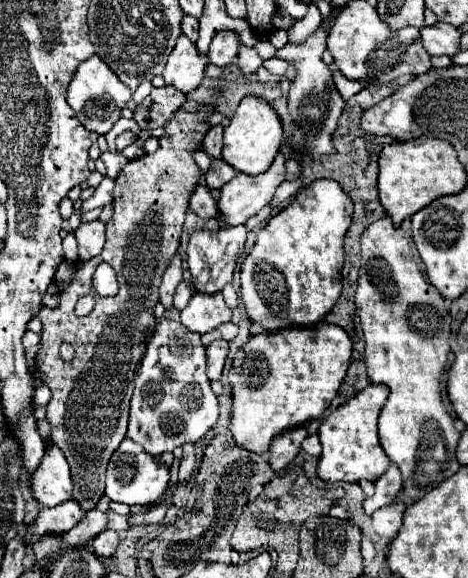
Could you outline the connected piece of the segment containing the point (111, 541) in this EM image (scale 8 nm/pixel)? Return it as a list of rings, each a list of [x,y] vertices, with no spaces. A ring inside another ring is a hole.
[[[102,530],[94,540],[92,540],[92,548],[96,552],[96,556],[112,556],[116,552],[116,546],[120,544],[120,536],[116,530]]]

